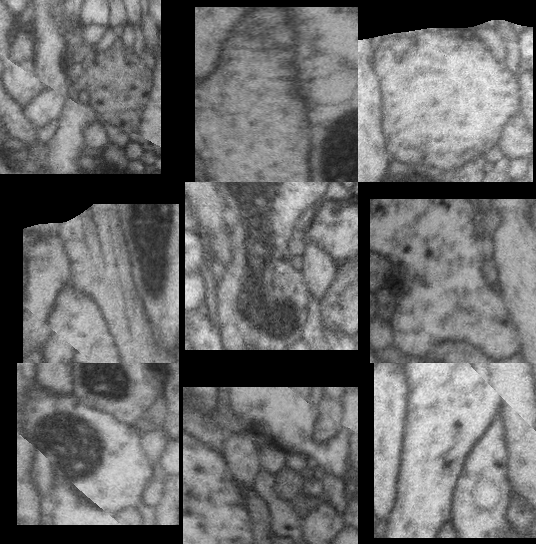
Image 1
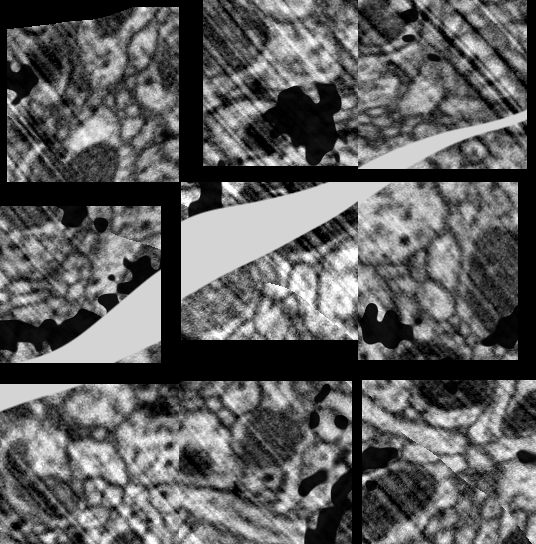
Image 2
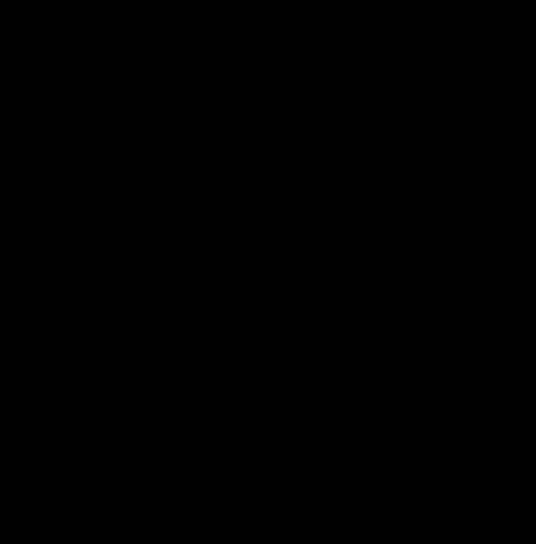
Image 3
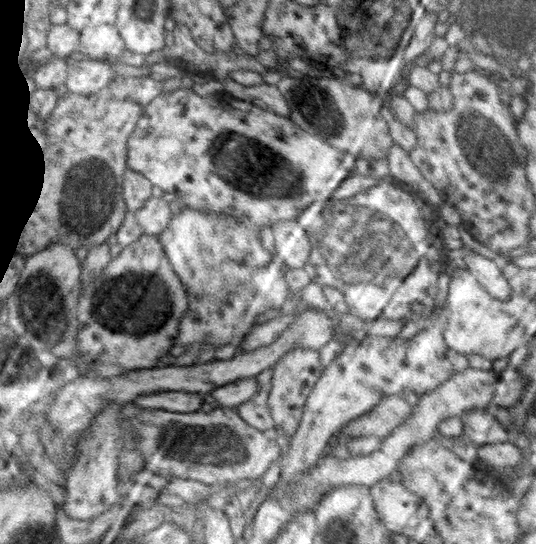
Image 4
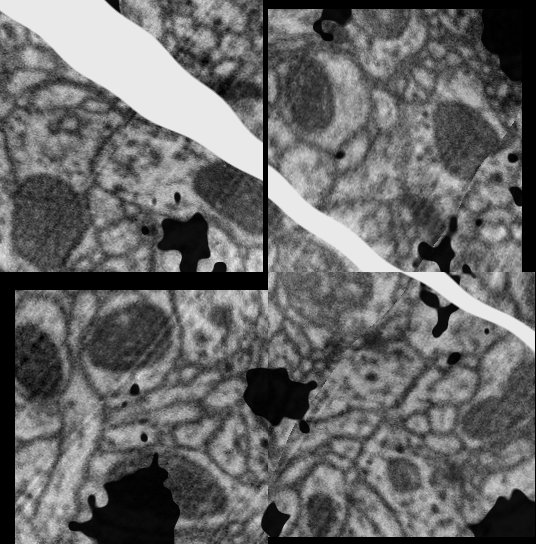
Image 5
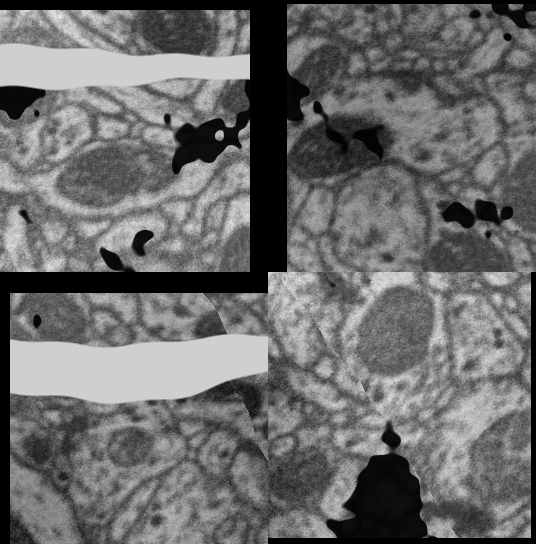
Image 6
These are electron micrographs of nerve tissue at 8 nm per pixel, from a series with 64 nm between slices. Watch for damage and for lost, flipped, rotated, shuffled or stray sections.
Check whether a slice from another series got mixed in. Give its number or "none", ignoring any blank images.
1

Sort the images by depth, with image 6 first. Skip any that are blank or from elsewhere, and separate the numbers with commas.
6, 2, 5, 4

